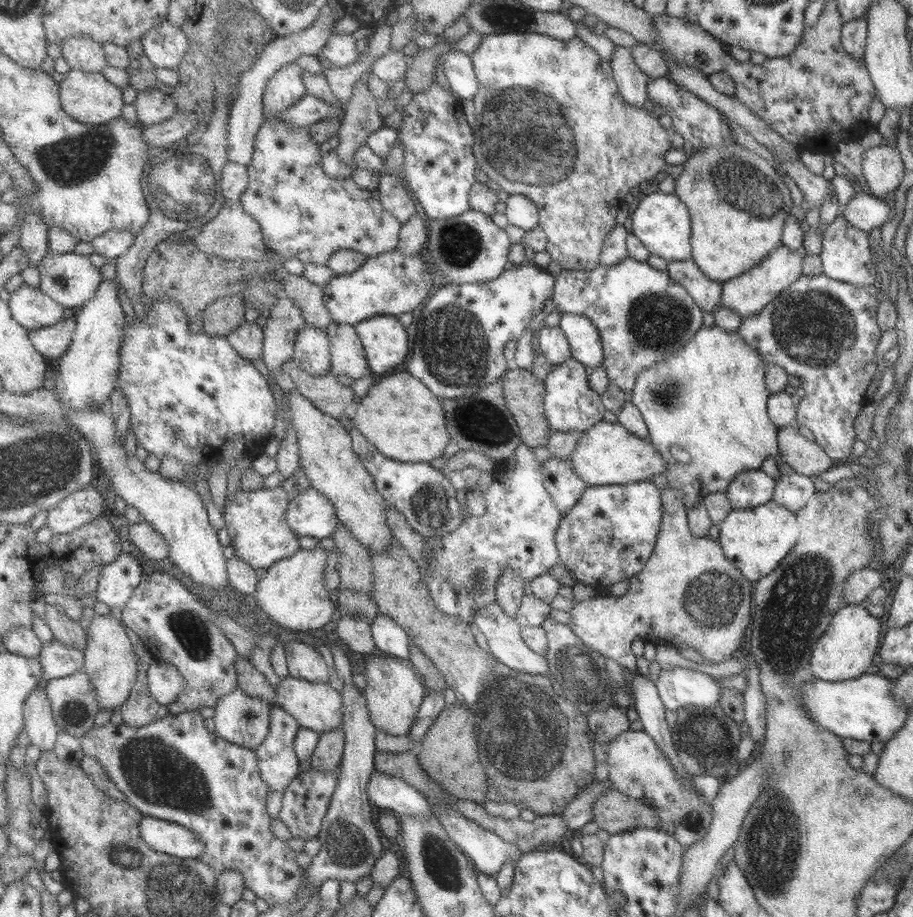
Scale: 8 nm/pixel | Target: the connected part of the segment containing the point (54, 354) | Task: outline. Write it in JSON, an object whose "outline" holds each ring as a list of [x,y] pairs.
{"outline":[[[68,315],[53,326],[30,331],[30,336],[38,350],[55,362],[69,351],[77,327],[78,320]]]}

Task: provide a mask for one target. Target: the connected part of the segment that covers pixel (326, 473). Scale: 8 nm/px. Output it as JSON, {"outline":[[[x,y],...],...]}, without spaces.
{"outline":[[[297,389],[289,391],[288,394],[289,408],[293,410],[293,424],[299,434],[300,466],[312,488],[319,490],[333,502],[340,521],[365,547],[373,551],[391,548],[390,543],[395,536],[386,520],[389,506],[378,492],[374,476],[366,470],[362,459],[353,451],[350,431],[347,431],[338,418],[319,410],[310,398]]]}

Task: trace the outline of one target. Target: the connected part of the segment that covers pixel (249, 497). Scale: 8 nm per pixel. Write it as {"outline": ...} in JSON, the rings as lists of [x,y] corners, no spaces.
{"outline":[[[281,485],[272,490],[260,489],[252,492],[239,489],[231,499],[225,500],[222,516],[230,544],[236,554],[253,568],[271,568],[275,563],[297,554],[302,549],[299,536],[290,528],[286,518],[292,498],[293,494]]]}

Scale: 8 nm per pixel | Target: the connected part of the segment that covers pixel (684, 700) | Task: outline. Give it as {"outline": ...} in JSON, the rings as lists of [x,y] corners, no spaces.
{"outline":[[[679,666],[660,670],[654,683],[664,708],[675,712],[681,706],[717,705],[722,690],[710,675]]]}

